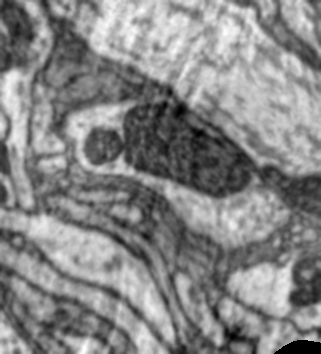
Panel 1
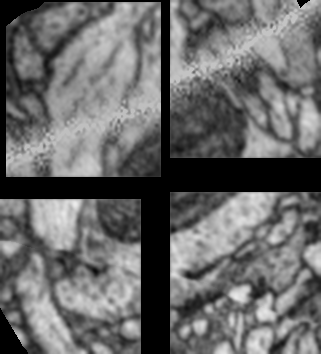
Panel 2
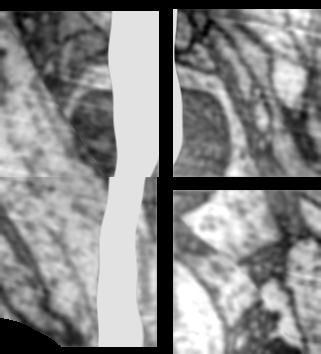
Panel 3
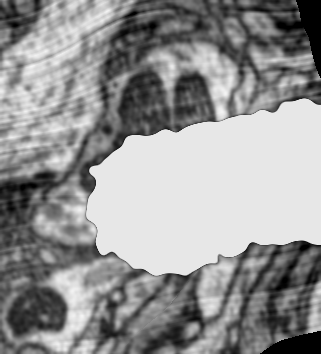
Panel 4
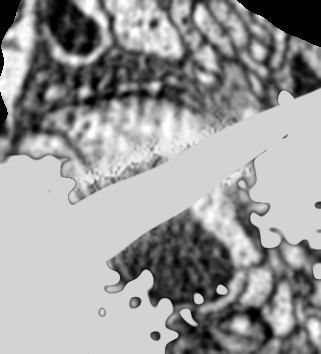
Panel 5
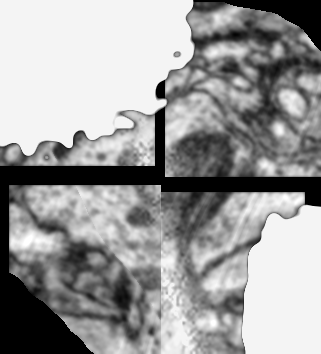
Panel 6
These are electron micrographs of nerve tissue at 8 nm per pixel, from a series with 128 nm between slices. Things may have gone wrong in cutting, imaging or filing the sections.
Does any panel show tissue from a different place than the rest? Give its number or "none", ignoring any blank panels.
none

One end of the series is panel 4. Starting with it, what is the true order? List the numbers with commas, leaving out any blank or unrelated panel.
4, 1, 3, 5, 2, 6

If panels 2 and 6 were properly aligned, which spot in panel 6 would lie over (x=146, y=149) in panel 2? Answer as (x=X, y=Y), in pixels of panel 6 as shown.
(x=174, y=232)

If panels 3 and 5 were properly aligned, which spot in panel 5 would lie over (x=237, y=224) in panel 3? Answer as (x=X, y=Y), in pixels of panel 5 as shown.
(x=157, y=116)

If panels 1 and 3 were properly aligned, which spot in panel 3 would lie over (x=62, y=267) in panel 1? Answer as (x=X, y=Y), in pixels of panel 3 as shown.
(x=297, y=70)

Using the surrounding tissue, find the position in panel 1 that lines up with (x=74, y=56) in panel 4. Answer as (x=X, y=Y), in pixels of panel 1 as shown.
(x=201, y=58)

